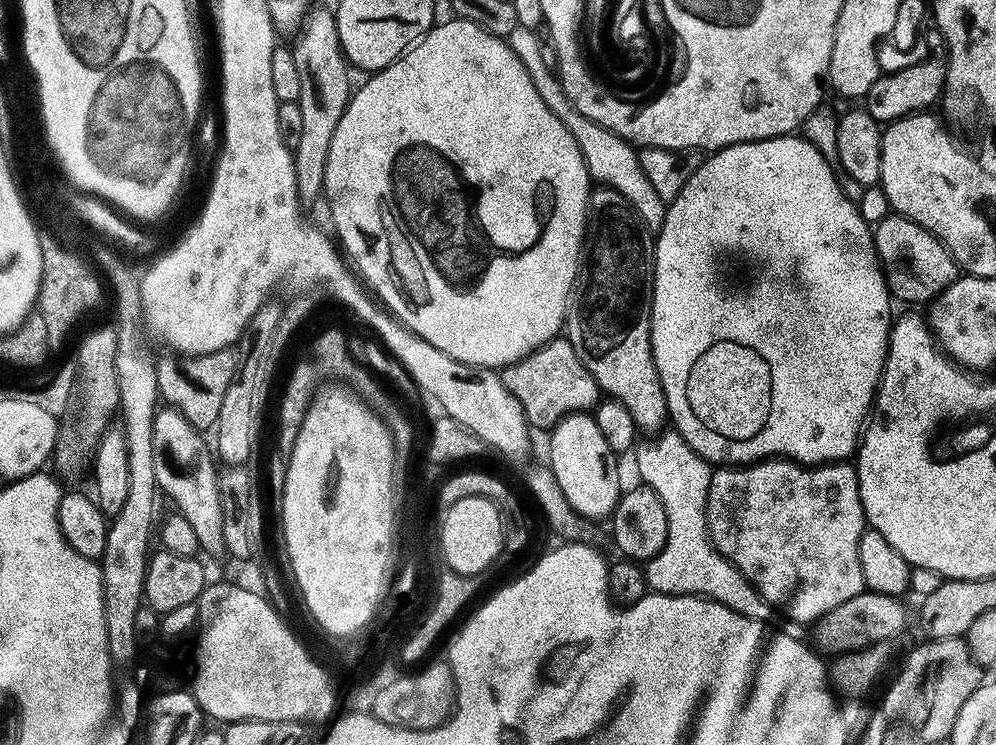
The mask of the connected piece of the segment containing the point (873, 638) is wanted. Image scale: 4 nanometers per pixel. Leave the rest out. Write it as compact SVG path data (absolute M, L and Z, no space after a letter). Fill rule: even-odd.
M867 590L850 598L850 602L842 602L842 606L835 608L815 625L814 640L820 643L819 651L832 652L831 654L860 652L864 648L892 642L888 640L894 639L908 624L908 612L904 609L904 602L895 596Z

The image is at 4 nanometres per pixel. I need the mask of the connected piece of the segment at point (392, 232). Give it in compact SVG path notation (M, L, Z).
M451 19L445 24L437 23L427 34L421 36L399 60L395 60L393 64L386 66L382 71L369 75L365 79L368 81L361 88L359 85L353 91L348 101L348 108L342 114L342 118L338 122L338 130L334 130L334 138L330 142L330 154L326 162L322 196L324 200L328 199L328 212L332 215L333 226L336 227L337 237L335 236L335 239L338 241L343 255L350 261L351 267L358 273L359 279L371 289L375 299L391 315L395 316L411 332L418 334L426 342L430 342L430 346L442 350L442 354L450 354L450 358L454 358L458 362L500 370L513 364L514 361L522 359L526 354L530 354L535 348L541 348L547 340L553 339L559 333L556 332L559 328L561 331L565 327L568 296L572 292L576 271L580 269L580 245L584 242L584 223L588 221L590 177L586 162L582 158L582 150L578 150L578 142L574 142L574 134L570 134L570 130L566 130L566 126L562 126L562 122L558 122L558 114L554 114L554 110L550 110L550 106L546 106L546 102L542 102L542 94L538 94L538 90L534 90L534 82L530 78L530 74L526 74L526 66L522 66L518 54L514 54L514 50L510 50L507 39L490 34L486 30L474 26L474 22L469 20Z

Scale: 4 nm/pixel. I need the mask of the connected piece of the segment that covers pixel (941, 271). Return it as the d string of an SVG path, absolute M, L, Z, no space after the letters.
M887 215L874 224L874 239L876 257L884 270L884 280L888 283L889 293L897 301L900 299L908 304L927 305L958 278L956 260L946 250L944 243L934 238L930 230L918 226L918 222L905 216Z

